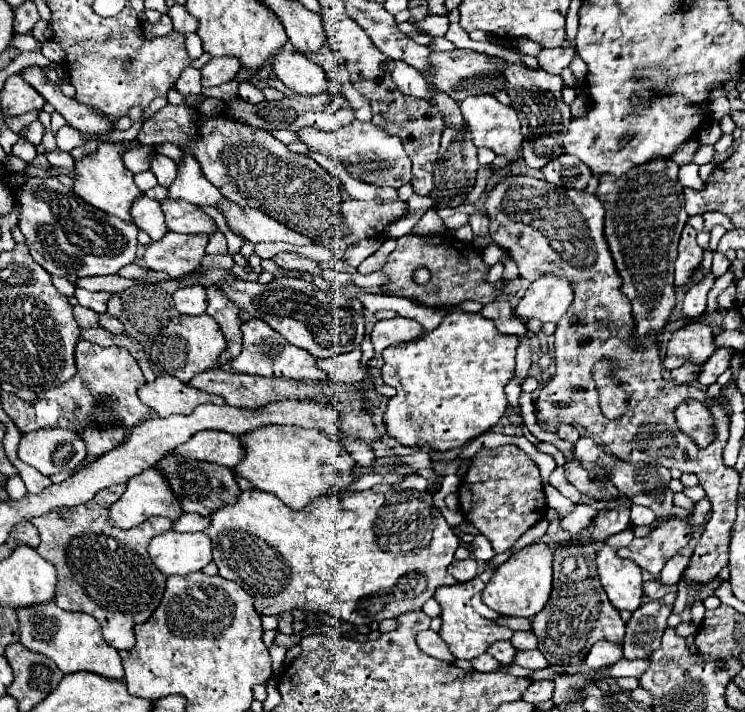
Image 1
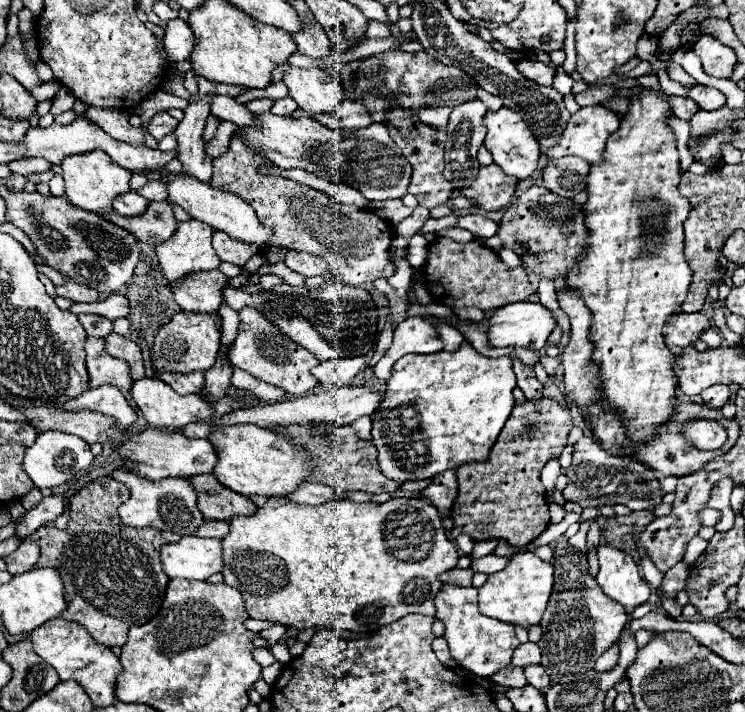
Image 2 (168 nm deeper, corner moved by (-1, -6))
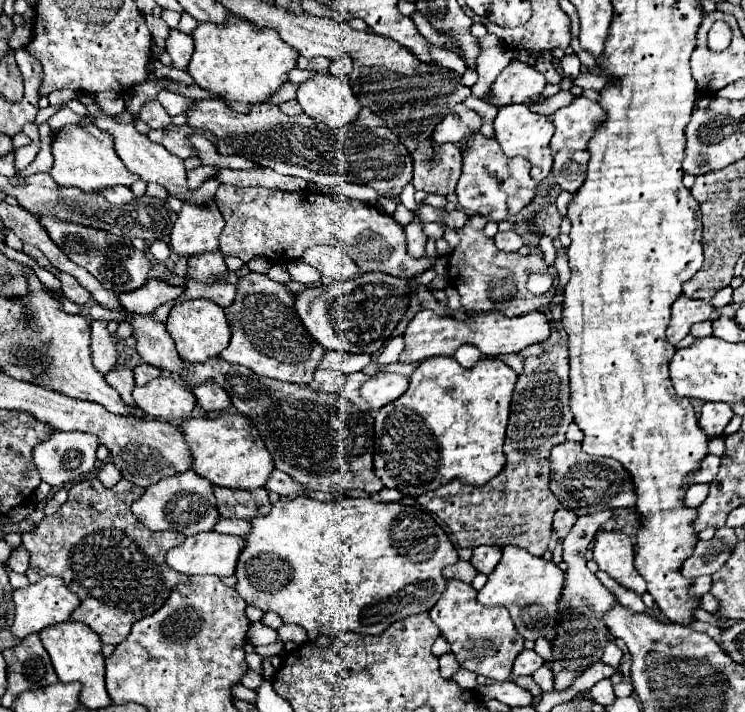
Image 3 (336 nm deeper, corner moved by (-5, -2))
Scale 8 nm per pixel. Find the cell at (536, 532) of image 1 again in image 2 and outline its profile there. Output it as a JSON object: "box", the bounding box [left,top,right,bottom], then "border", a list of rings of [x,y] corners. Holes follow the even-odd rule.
{"box":[472,554,510,574],"border":[[[490,554],[490,556],[484,556],[480,560],[472,560],[472,570],[474,572],[486,572],[486,574],[492,574],[492,572],[500,572],[506,568],[510,556],[496,556],[496,554]]]}

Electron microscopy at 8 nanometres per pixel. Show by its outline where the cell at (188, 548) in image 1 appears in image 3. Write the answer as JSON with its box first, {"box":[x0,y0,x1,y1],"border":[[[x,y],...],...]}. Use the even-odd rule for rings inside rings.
{"box":[166,532,246,576],"border":[[[200,532],[196,536],[186,538],[182,546],[172,548],[166,554],[166,562],[180,574],[196,576],[196,574],[214,574],[214,576],[232,576],[236,570],[236,562],[240,556],[240,550],[244,550],[246,542],[240,536],[226,536],[218,532]]]}

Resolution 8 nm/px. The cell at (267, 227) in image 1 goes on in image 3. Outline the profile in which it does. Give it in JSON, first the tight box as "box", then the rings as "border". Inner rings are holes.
{"box":[88,104,220,204],"border":[[[90,104],[88,106],[88,116],[94,120],[94,124],[108,132],[112,138],[114,138],[114,146],[116,146],[116,154],[118,158],[124,162],[124,166],[132,172],[132,174],[138,174],[144,182],[156,182],[156,184],[162,184],[172,196],[180,198],[180,200],[188,200],[188,202],[194,202],[194,204],[216,204],[214,200],[214,192],[218,190],[220,182],[216,182],[214,178],[206,180],[198,190],[188,190],[186,186],[186,168],[184,168],[184,162],[182,158],[176,158],[174,154],[170,154],[164,146],[152,142],[146,134],[140,134],[136,128],[134,128],[134,122],[120,122],[116,116],[110,116],[110,114],[104,114],[96,104]]]}

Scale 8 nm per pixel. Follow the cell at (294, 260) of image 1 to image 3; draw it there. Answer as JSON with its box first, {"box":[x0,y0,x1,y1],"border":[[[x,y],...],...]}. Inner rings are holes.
{"box":[302,246,360,280],"border":[[[314,246],[302,256],[302,260],[332,280],[352,280],[360,274],[360,268],[352,258],[334,246]]]}

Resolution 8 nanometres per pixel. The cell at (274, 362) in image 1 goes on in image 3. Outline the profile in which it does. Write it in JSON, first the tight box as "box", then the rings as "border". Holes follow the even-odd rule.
{"box":[220,272,324,384],"border":[[[250,272],[240,278],[232,306],[224,308],[232,340],[230,346],[220,352],[220,358],[230,364],[248,366],[258,376],[310,384],[314,370],[324,356],[324,348],[308,334],[298,314],[294,312],[294,298],[296,292],[288,290],[286,284],[270,280],[266,274]]]}

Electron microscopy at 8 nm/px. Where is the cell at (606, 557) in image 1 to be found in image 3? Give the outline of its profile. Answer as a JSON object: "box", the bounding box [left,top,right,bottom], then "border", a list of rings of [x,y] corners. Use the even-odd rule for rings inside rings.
{"box":[592,530,646,596],"border":[[[600,530],[594,538],[592,552],[600,570],[640,596],[646,592],[646,580],[634,568],[634,544],[624,532]]]}

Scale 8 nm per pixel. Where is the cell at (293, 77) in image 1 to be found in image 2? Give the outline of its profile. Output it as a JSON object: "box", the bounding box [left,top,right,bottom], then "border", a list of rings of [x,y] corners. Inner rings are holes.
{"box":[282,68,346,112],"border":[[[288,68],[282,82],[290,98],[306,112],[332,112],[346,96],[342,82],[320,68]]]}

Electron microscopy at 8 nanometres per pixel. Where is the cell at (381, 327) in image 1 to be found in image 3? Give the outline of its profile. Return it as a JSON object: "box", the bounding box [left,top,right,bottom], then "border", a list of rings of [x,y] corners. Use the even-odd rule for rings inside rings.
{"box":[400,310,550,362],"border":[[[422,310],[414,316],[404,332],[406,348],[400,354],[400,362],[420,362],[434,356],[454,356],[454,352],[462,344],[476,346],[486,356],[500,356],[500,354],[516,354],[530,344],[540,344],[550,336],[550,324],[546,314],[530,312],[522,318],[506,318],[502,314],[486,314],[476,316],[470,320],[456,320],[452,316],[440,316],[432,310]]]}

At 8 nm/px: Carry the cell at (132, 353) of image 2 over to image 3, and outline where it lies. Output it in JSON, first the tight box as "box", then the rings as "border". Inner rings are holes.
{"box":[134,366,162,386],"border":[[[136,366],[134,368],[134,378],[136,378],[136,384],[140,384],[140,386],[160,374],[162,374],[162,370],[156,370],[156,366]]]}

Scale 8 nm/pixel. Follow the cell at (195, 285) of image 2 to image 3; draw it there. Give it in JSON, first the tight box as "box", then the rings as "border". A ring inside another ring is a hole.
{"box":[188,250,228,284],"border":[[[220,250],[188,258],[188,278],[212,284],[216,276],[222,276],[226,272],[228,270],[226,270],[224,256],[220,254]]]}

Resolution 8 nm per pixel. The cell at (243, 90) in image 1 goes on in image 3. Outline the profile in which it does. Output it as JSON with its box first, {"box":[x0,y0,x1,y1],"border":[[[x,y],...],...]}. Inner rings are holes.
{"box":[268,82,296,104],"border":[[[286,82],[286,84],[282,84],[280,86],[280,90],[268,100],[268,102],[272,102],[272,104],[282,104],[284,100],[294,100],[296,98],[296,84],[292,84],[292,82]]]}

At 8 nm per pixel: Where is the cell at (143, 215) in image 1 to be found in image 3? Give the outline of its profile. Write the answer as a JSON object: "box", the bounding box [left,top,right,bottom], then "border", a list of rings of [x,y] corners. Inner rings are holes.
{"box":[100,186,134,206],"border":[[[110,186],[108,190],[102,190],[100,194],[102,194],[108,202],[118,204],[118,206],[128,204],[128,202],[132,202],[132,200],[134,200],[134,194],[132,194],[132,192],[130,192],[130,188],[126,188],[126,186]]]}

